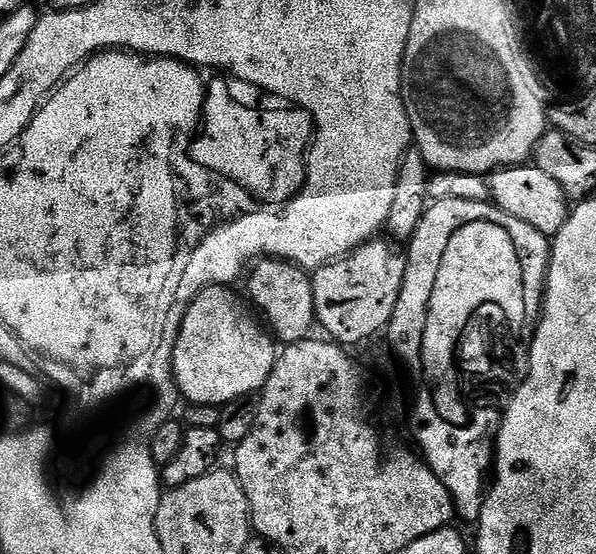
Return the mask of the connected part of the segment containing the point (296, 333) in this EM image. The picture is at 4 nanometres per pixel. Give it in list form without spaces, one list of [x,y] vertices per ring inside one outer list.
[[[263,258],[249,267],[245,282],[245,293],[253,309],[261,315],[269,333],[279,343],[304,342],[311,337],[313,330],[310,329],[316,326],[312,296],[314,280],[307,271],[295,262],[285,262],[282,258]]]

